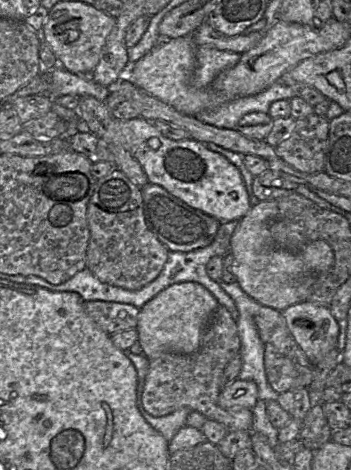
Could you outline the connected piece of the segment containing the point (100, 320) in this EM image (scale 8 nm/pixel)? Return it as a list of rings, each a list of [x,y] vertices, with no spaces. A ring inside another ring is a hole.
[[[84,301],[87,314],[111,335],[119,331],[135,329],[138,323],[139,308],[131,304],[112,301]]]

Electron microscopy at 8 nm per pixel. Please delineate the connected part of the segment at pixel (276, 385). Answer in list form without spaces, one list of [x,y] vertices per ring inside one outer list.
[[[262,305],[254,315],[254,322],[264,344],[265,374],[272,389],[283,393],[296,388],[307,388],[314,378],[314,365],[292,338],[281,311]]]

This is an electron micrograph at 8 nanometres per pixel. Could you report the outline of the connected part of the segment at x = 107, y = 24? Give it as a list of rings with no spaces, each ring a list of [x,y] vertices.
[[[62,1],[49,11],[41,30],[41,40],[52,49],[57,64],[78,76],[90,76],[99,63],[106,39],[116,18],[82,2]]]

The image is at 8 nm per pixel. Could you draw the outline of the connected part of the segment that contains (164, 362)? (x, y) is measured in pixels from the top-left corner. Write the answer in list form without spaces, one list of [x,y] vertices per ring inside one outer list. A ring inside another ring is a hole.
[[[219,305],[202,334],[199,349],[192,354],[164,353],[149,360],[141,403],[154,417],[166,416],[182,407],[188,407],[215,420],[228,431],[252,431],[251,409],[225,409],[219,404],[220,382],[228,363],[240,354],[241,341],[236,321],[229,311]]]

